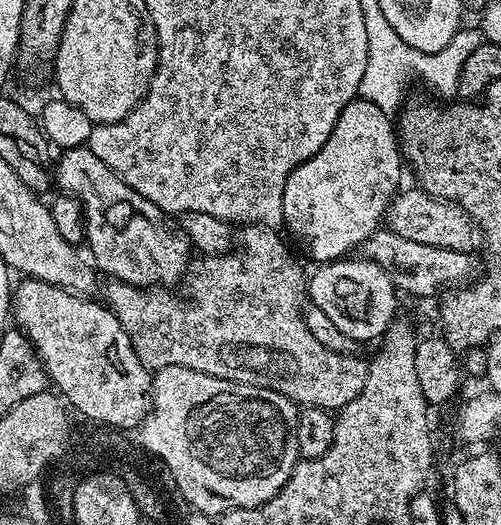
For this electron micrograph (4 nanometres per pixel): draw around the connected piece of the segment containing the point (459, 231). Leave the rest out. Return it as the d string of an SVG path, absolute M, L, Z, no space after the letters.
M419 189L401 190L393 197L392 202L388 204L386 227L387 230L398 233L398 237L451 251L472 253L475 252L475 247L481 246L482 243L479 227L457 203L445 203L443 199L435 199L433 195L427 195Z

